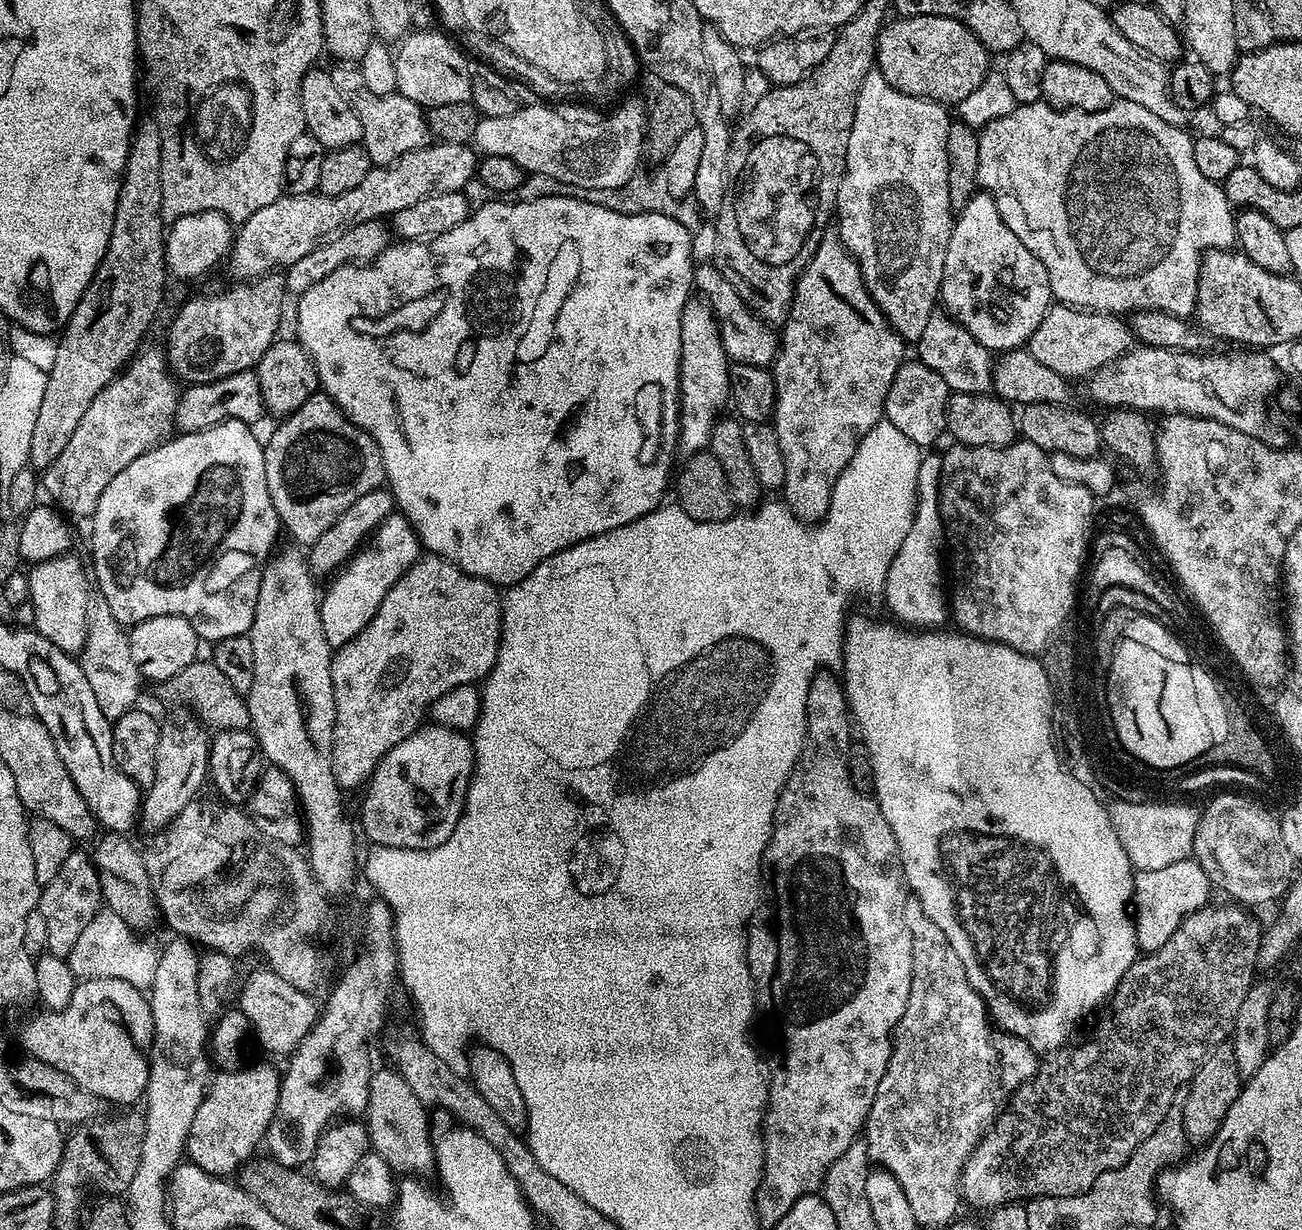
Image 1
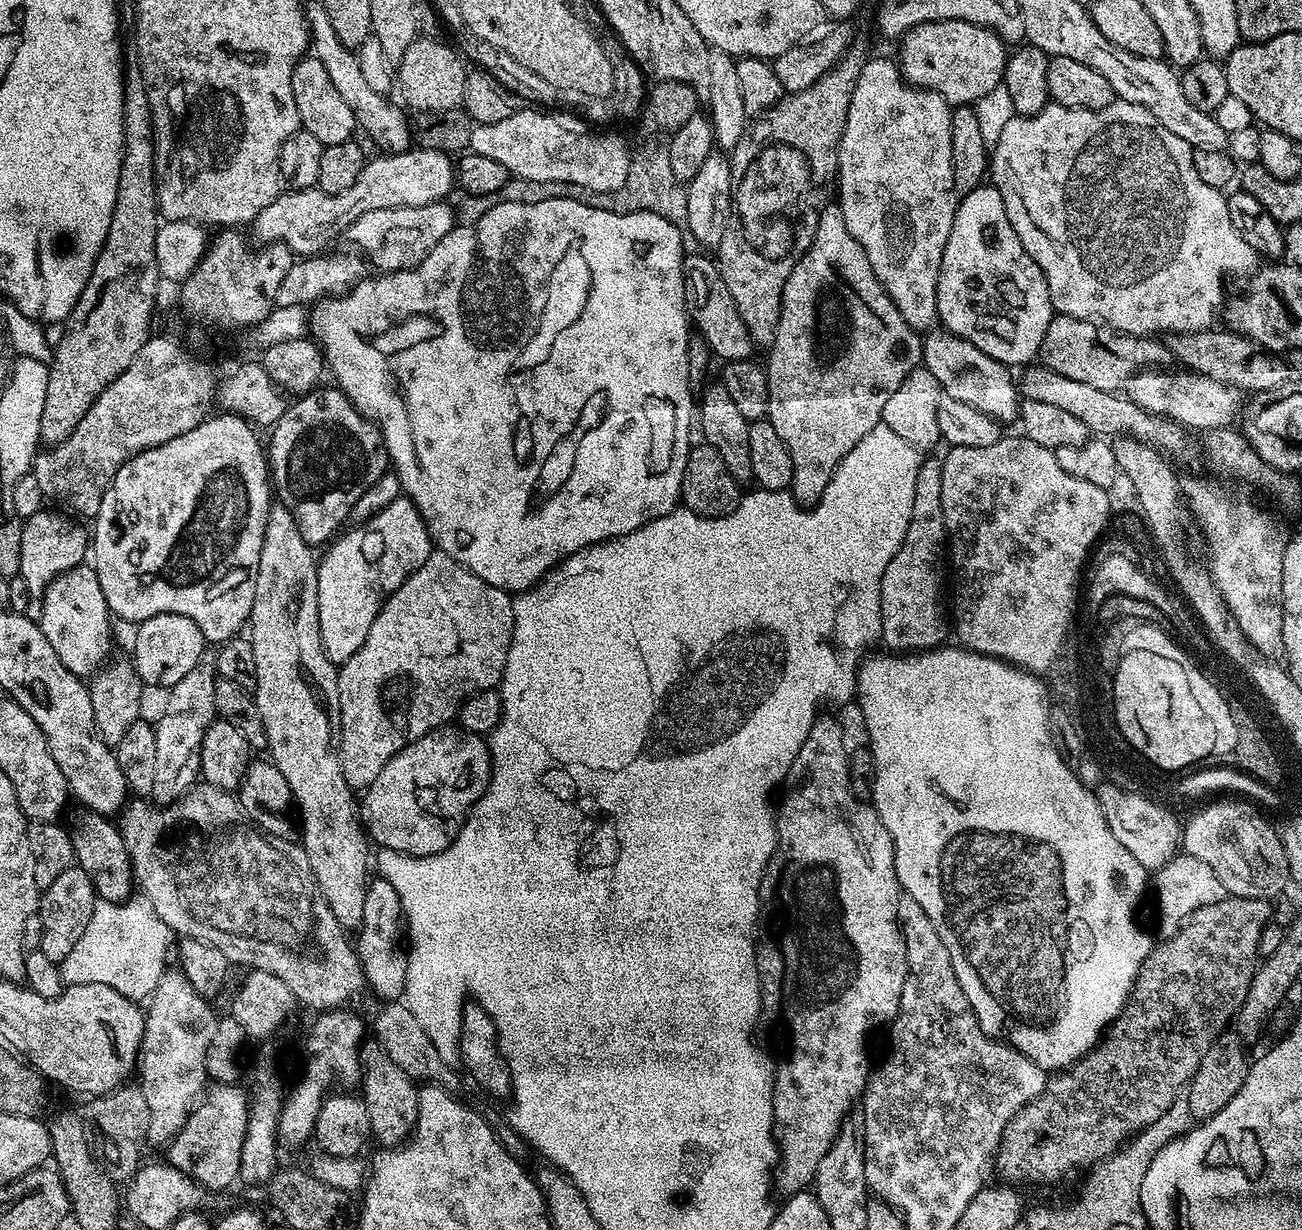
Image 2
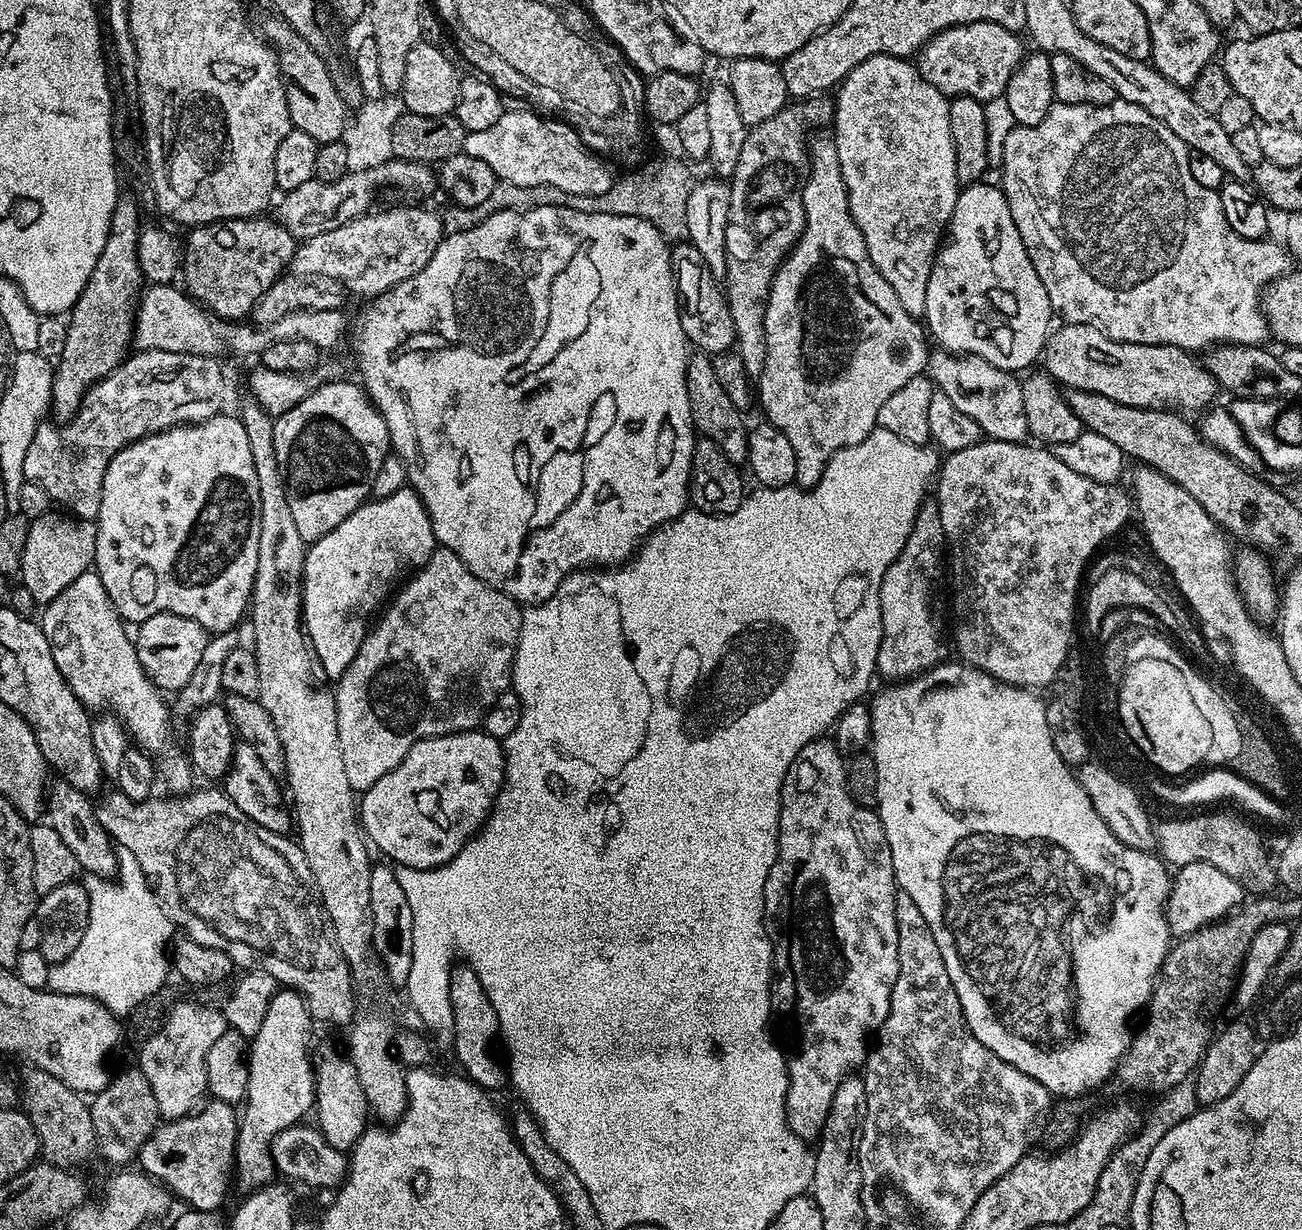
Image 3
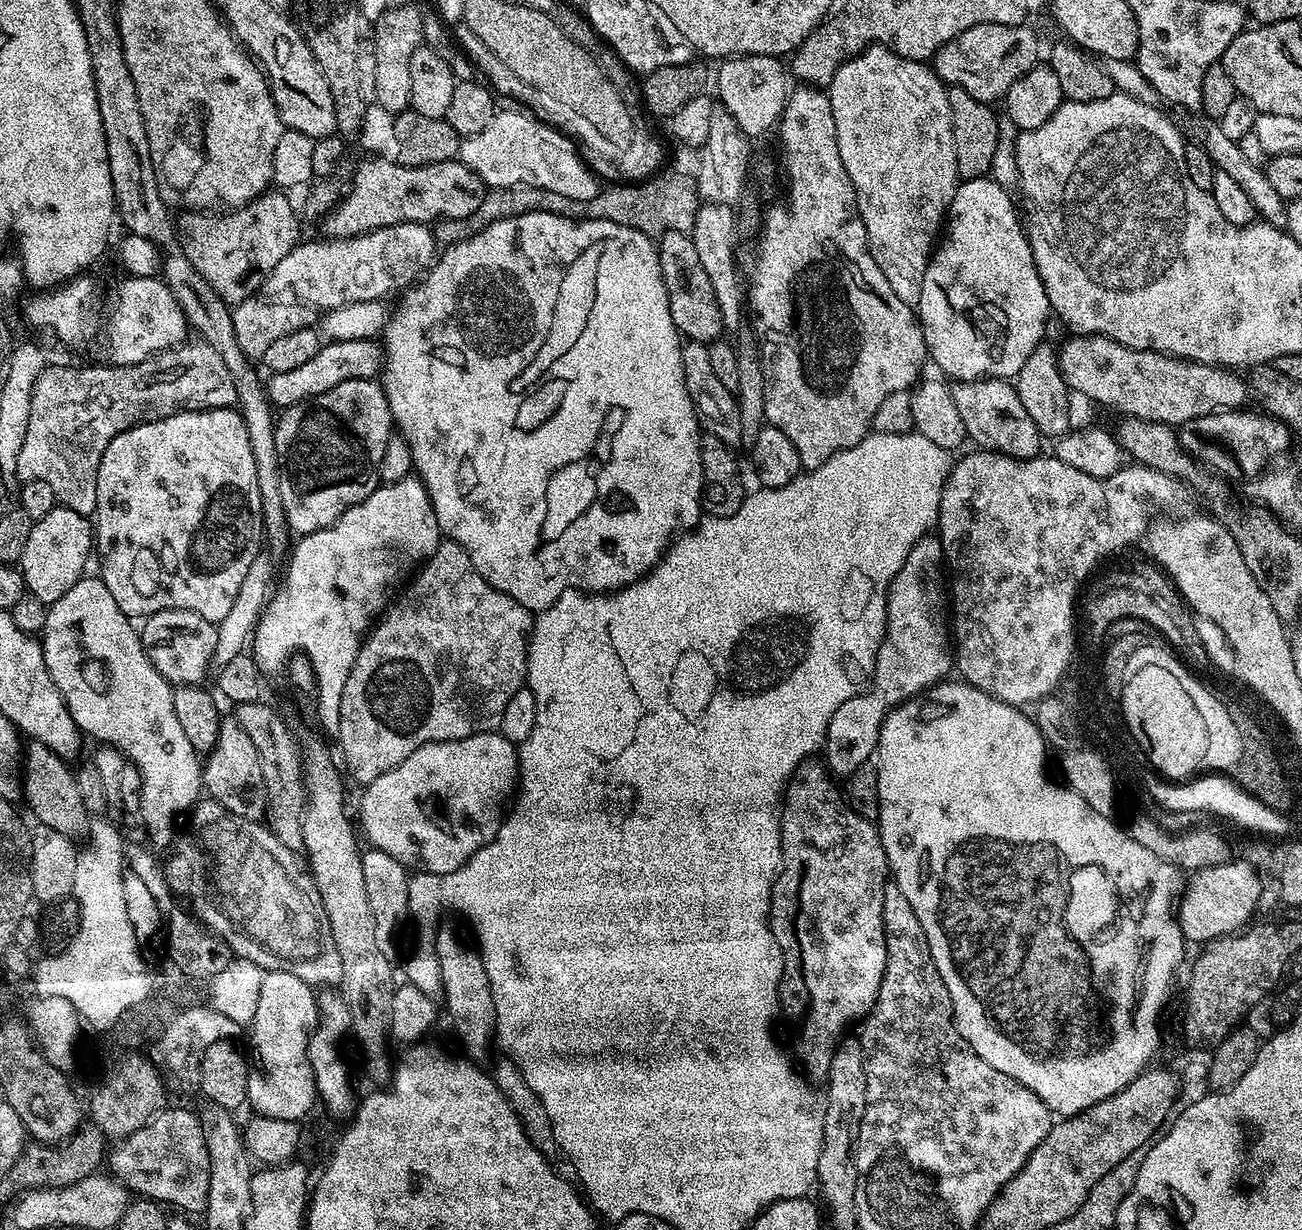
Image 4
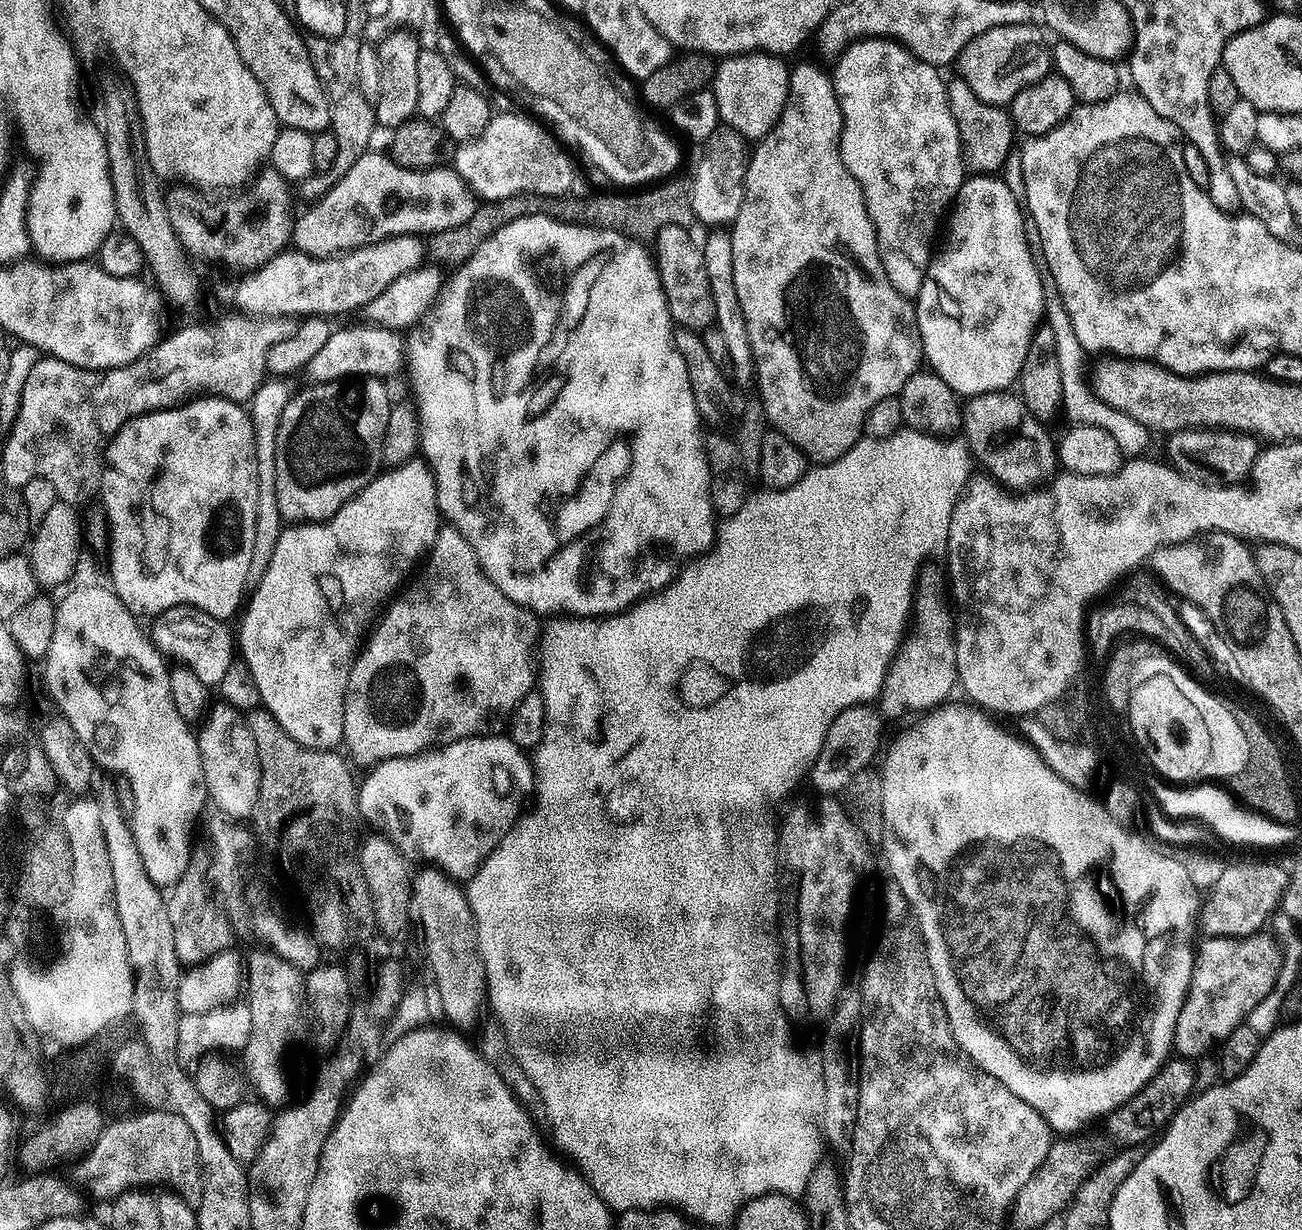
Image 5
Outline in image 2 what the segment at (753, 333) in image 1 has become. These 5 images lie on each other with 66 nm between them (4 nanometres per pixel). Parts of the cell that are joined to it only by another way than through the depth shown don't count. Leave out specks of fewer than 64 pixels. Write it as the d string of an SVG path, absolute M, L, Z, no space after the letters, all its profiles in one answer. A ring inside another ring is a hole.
M685 255L684 258L684 306L690 313L690 324L698 331L699 339L704 341L709 353L720 362L730 360L747 360L753 355L754 345L746 330L746 322L738 314L738 306L734 306L734 298L730 298L730 290L726 290L726 282L720 276L720 265L711 255Z

